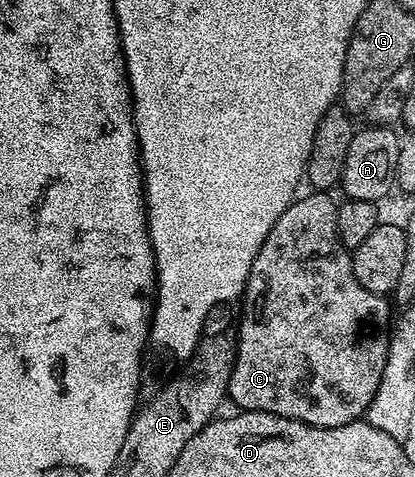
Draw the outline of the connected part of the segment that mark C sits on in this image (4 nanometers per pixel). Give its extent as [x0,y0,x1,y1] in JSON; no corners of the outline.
[227,191,393,427]

